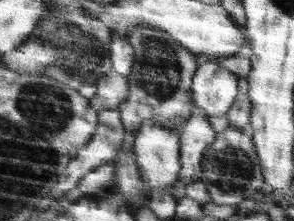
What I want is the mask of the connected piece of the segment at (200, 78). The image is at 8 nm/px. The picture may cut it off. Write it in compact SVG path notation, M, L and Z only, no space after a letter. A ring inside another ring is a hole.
M203 58L194 76L194 103L208 116L225 114L239 94L238 76L223 68L213 58Z

